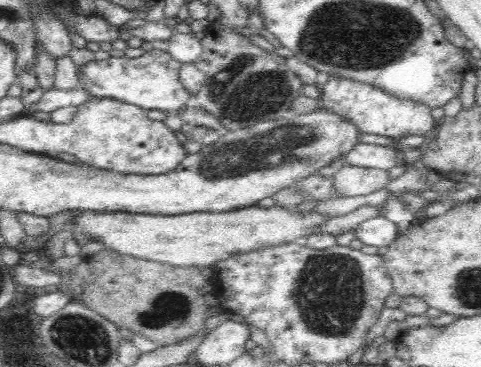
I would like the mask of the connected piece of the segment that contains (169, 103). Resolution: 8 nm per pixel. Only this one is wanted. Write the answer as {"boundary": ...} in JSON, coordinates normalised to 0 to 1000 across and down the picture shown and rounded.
{"boundary":[[[314,134],[283,158],[227,155],[218,163],[187,163],[160,183],[164,234],[187,264],[235,267],[245,278],[285,289],[301,302],[333,300],[364,311],[389,289],[397,256],[374,221],[378,174],[368,169],[347,139]]]}

